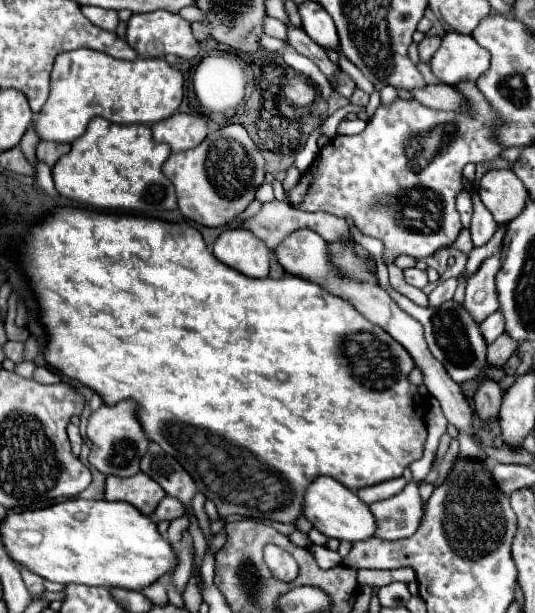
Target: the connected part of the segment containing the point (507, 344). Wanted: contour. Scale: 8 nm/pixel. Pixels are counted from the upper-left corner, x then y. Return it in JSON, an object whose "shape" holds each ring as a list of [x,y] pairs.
{"shape":[[[506,333],[500,335],[492,345],[488,345],[488,351],[486,351],[488,365],[492,365],[494,369],[504,367],[506,361],[508,361],[508,357],[514,353],[516,347],[518,347],[518,343],[514,339],[506,337]]]}

